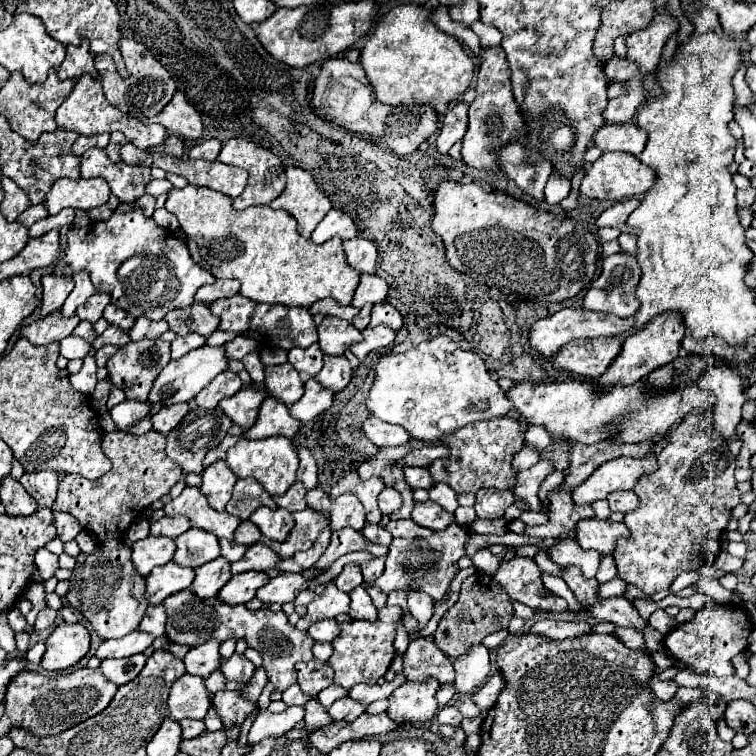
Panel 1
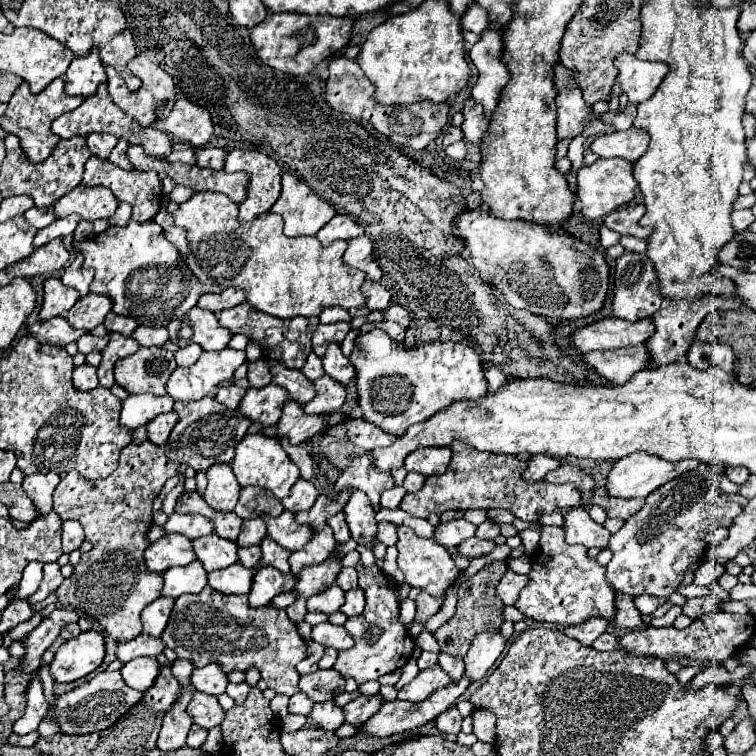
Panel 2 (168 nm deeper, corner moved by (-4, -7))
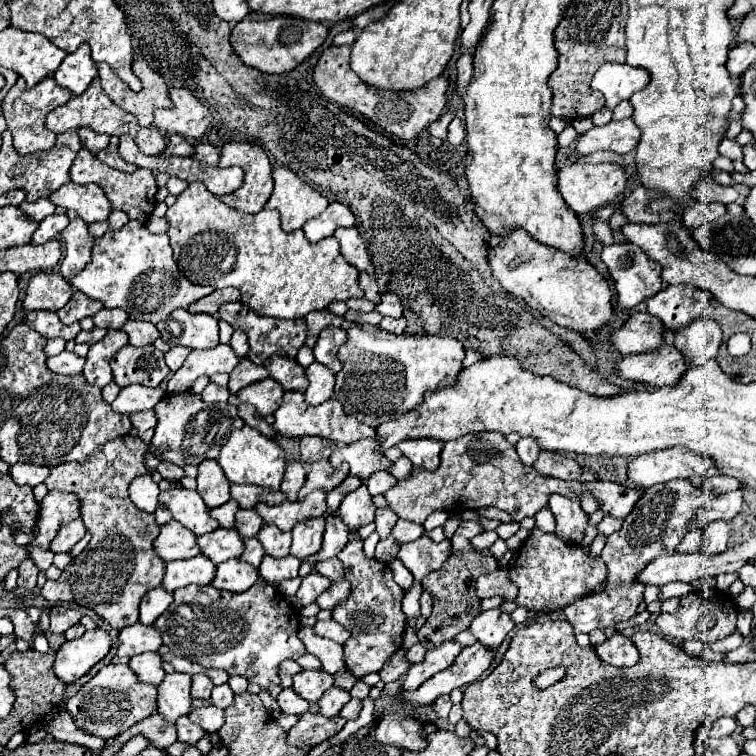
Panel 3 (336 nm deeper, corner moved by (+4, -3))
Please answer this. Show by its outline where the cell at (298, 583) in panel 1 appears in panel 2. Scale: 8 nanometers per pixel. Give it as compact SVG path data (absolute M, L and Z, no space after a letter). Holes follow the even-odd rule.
M327 559L311 569L303 569L297 577L297 585L293 589L295 597L303 597L309 599L311 595L317 595L321 591L325 591L335 579L337 579L337 571L341 569L341 563L337 559Z

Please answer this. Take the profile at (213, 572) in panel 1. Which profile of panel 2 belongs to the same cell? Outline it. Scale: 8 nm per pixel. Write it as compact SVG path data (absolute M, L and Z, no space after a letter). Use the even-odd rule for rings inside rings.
M233 563L225 569L209 573L209 587L219 593L225 593L225 595L249 593L251 581L253 581L253 571L245 569L239 563Z

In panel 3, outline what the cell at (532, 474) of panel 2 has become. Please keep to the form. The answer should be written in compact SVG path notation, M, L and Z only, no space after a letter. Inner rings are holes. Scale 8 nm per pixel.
M531 437L519 439L517 445L515 445L515 449L517 449L517 453L519 453L519 457L521 457L521 461L523 461L525 465L533 465L533 463L537 461L539 451L541 451L541 447L537 445L537 441L533 441Z

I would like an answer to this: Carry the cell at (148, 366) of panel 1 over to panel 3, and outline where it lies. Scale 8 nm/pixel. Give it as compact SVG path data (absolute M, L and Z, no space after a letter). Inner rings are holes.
M125 345L113 355L111 369L113 381L119 387L127 387L133 383L157 387L169 375L169 367L165 365L163 353L153 345L147 347Z

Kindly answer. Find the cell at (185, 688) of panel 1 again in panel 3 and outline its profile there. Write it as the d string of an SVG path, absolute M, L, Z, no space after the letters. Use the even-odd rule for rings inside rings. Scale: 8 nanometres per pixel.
M209 705L209 707L199 707L199 709L193 709L193 711L189 713L189 719L191 719L195 725L203 727L205 731L213 733L213 731L219 731L221 725L223 725L223 709L217 709L217 707L213 707L213 705Z

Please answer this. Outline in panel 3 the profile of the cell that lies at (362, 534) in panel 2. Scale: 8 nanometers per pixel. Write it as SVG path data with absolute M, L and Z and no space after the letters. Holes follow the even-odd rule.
M361 485L359 489L351 491L343 499L343 503L339 507L339 515L349 525L349 529L357 529L375 519L375 509L377 507L373 505L369 491L365 489L365 485Z

